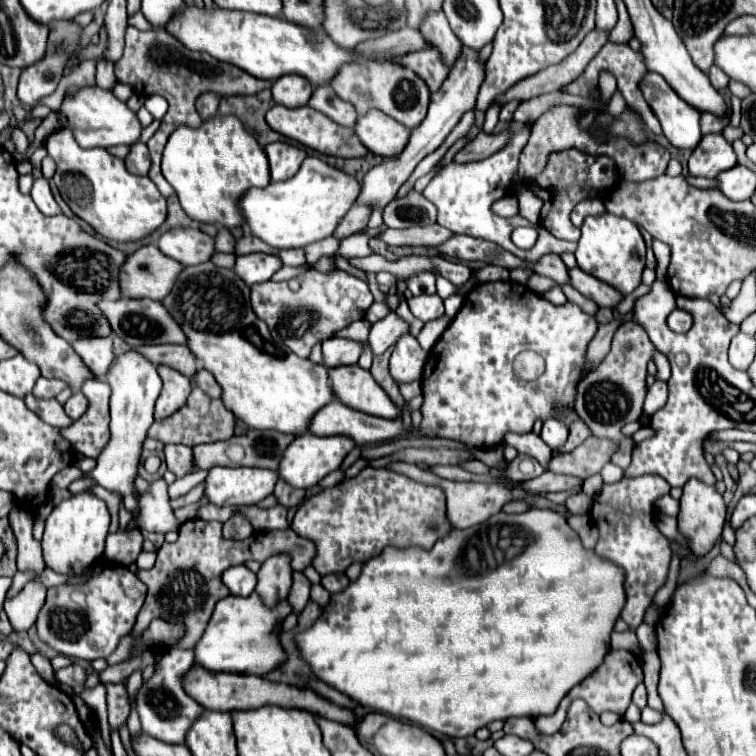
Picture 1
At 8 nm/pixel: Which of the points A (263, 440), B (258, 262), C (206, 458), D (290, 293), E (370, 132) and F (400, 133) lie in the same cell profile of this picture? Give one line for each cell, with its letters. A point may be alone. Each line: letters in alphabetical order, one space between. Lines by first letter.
A C
B
D
E F

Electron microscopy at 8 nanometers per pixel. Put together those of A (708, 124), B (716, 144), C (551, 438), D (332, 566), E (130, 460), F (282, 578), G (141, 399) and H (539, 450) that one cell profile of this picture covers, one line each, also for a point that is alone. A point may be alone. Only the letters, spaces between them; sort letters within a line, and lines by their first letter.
A
B
C
D
E G
F
H

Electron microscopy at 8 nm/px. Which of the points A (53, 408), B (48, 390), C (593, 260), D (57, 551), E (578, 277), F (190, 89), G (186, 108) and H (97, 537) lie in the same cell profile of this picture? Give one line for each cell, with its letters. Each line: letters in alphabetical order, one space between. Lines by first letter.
A
B
C
D H
E
F G

